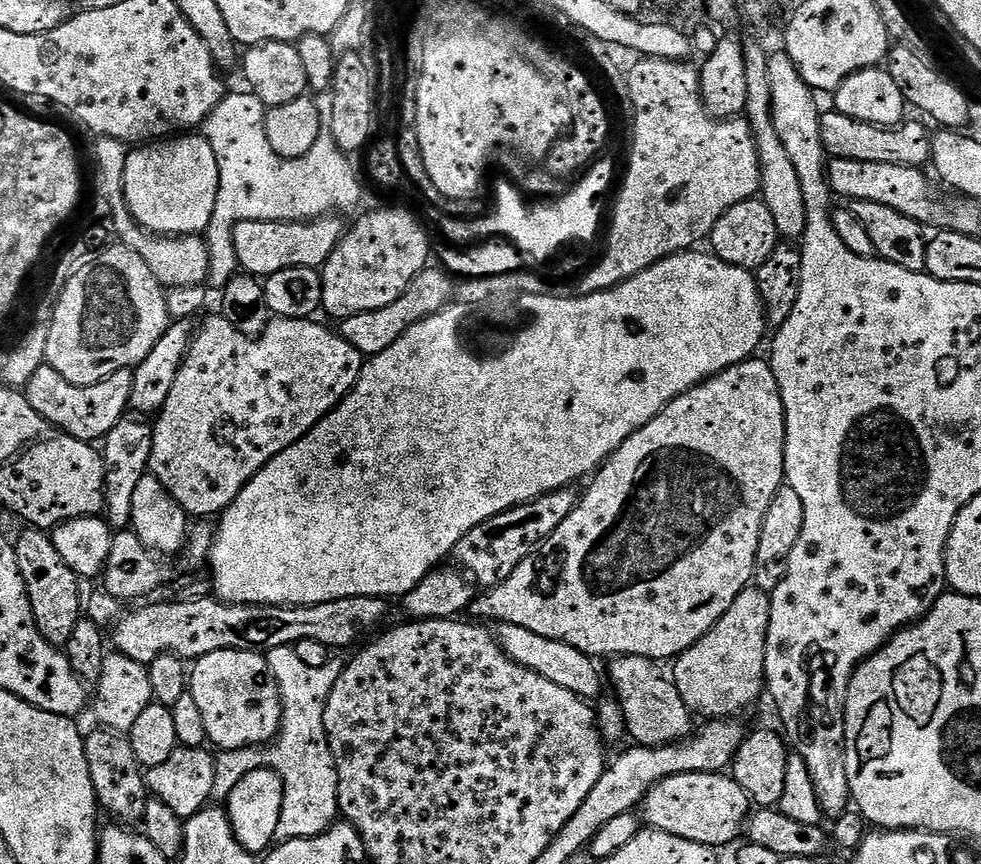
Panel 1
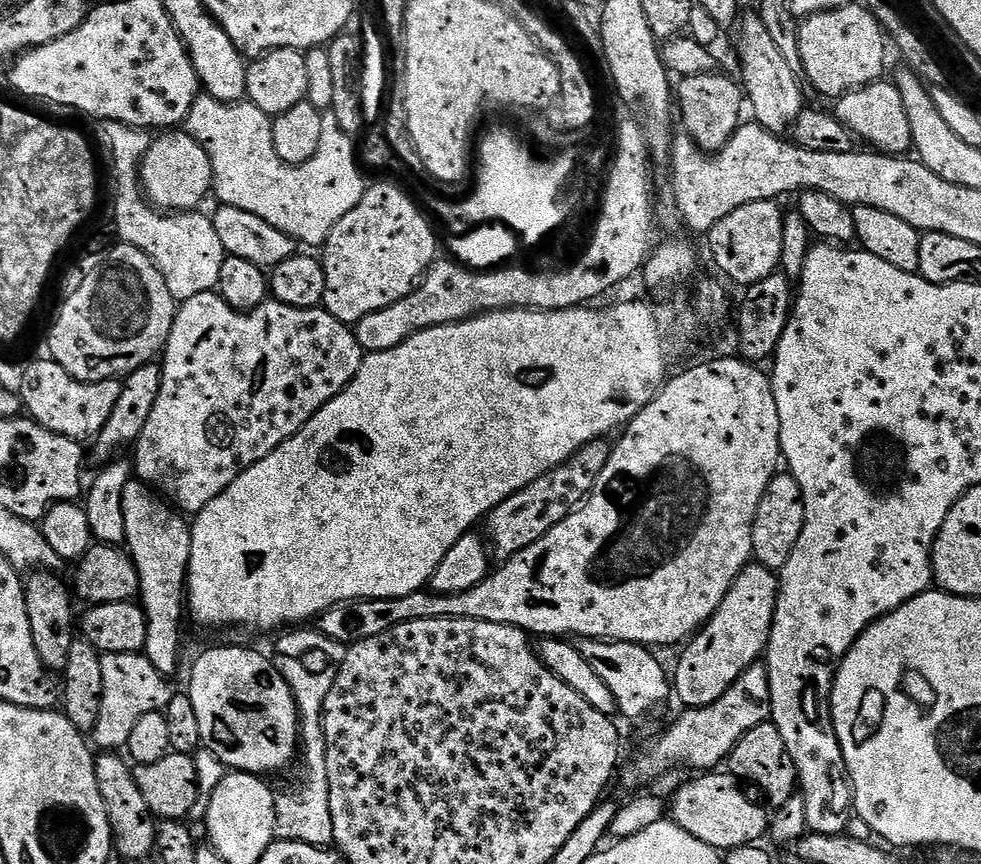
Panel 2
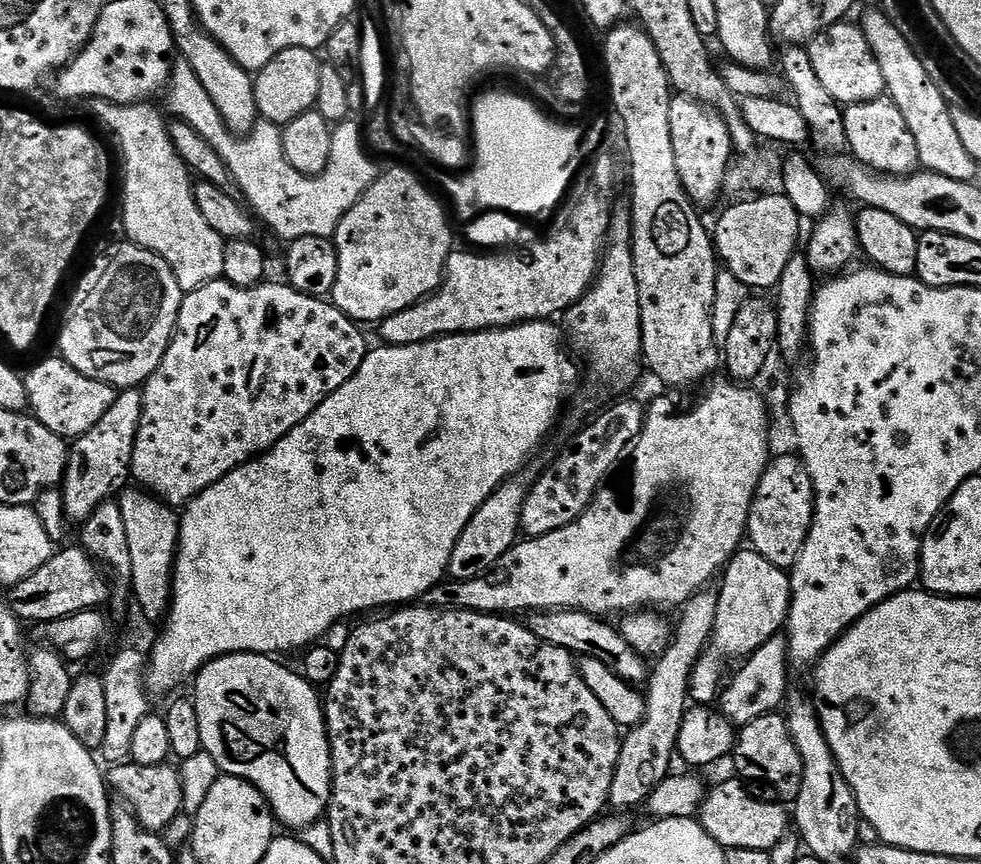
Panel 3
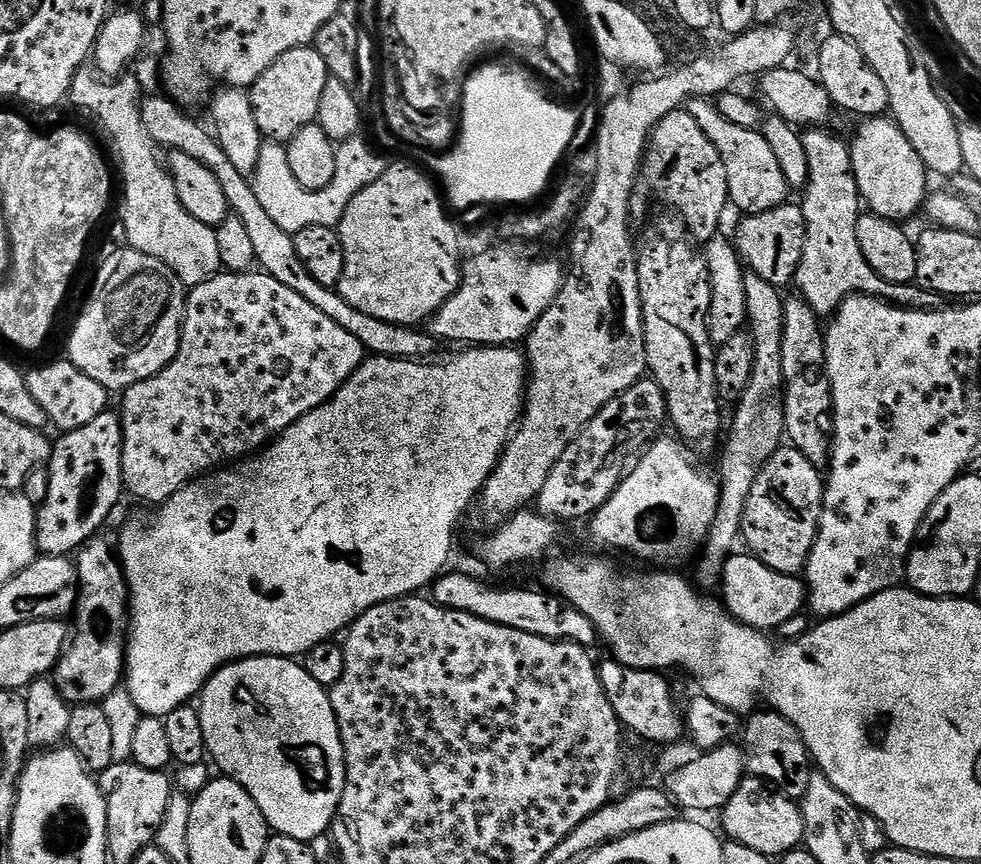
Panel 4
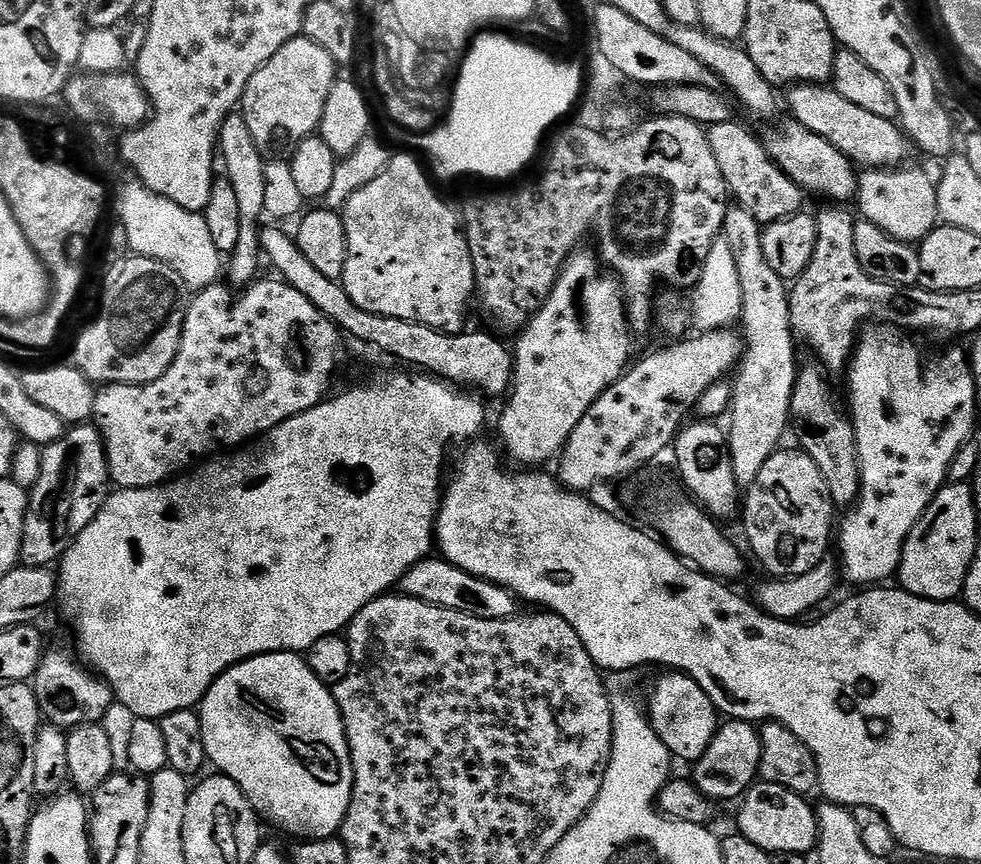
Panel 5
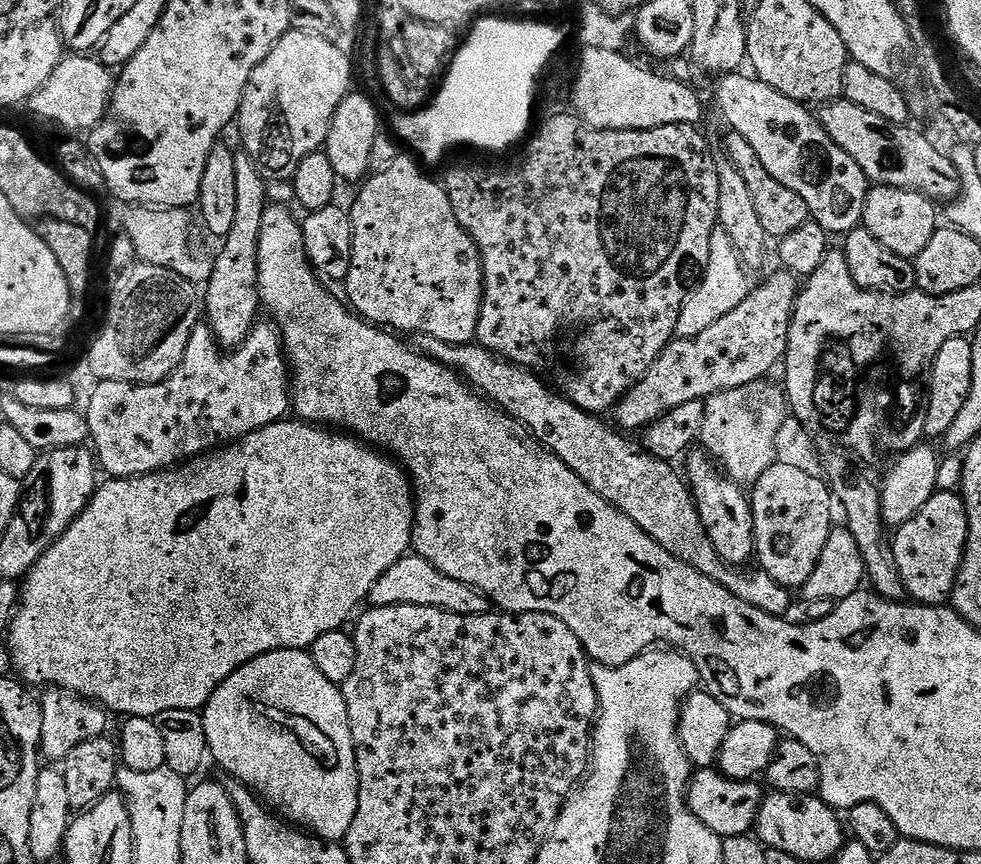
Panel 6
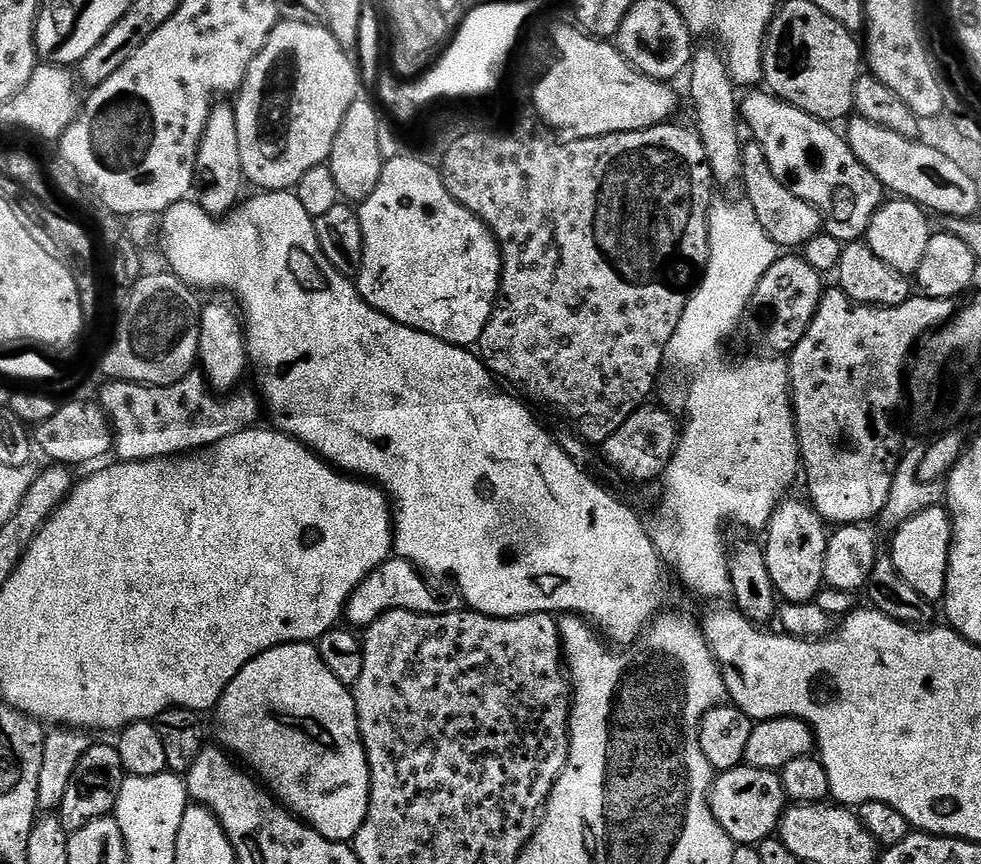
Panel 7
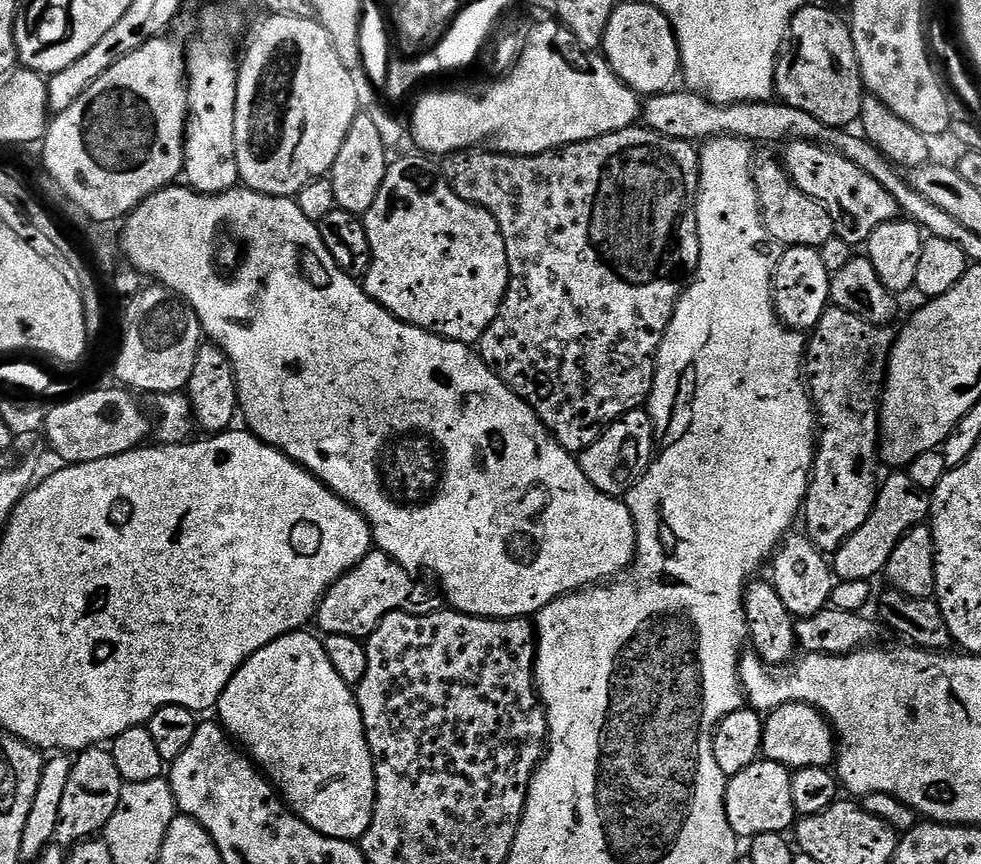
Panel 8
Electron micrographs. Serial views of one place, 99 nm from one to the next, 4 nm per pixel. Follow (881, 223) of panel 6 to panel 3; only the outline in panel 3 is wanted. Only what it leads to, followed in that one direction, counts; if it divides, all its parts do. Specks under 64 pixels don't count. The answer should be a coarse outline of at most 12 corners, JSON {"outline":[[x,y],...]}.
{"outline":[[887,98],[844,108],[847,151],[882,176],[920,168]]}

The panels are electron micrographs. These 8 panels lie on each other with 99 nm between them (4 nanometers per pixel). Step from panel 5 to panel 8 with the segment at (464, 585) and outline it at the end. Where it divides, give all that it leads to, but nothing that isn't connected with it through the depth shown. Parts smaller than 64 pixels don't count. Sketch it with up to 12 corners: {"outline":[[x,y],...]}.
{"outline":[[373,550],[328,587],[321,633],[364,640],[391,612],[434,604]]}

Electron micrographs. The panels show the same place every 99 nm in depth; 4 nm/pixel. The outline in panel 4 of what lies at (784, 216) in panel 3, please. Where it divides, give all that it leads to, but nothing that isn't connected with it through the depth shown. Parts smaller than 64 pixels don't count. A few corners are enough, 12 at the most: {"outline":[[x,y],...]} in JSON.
{"outline":[[789,202],[744,216],[734,243],[766,282],[791,285],[806,242]]}

